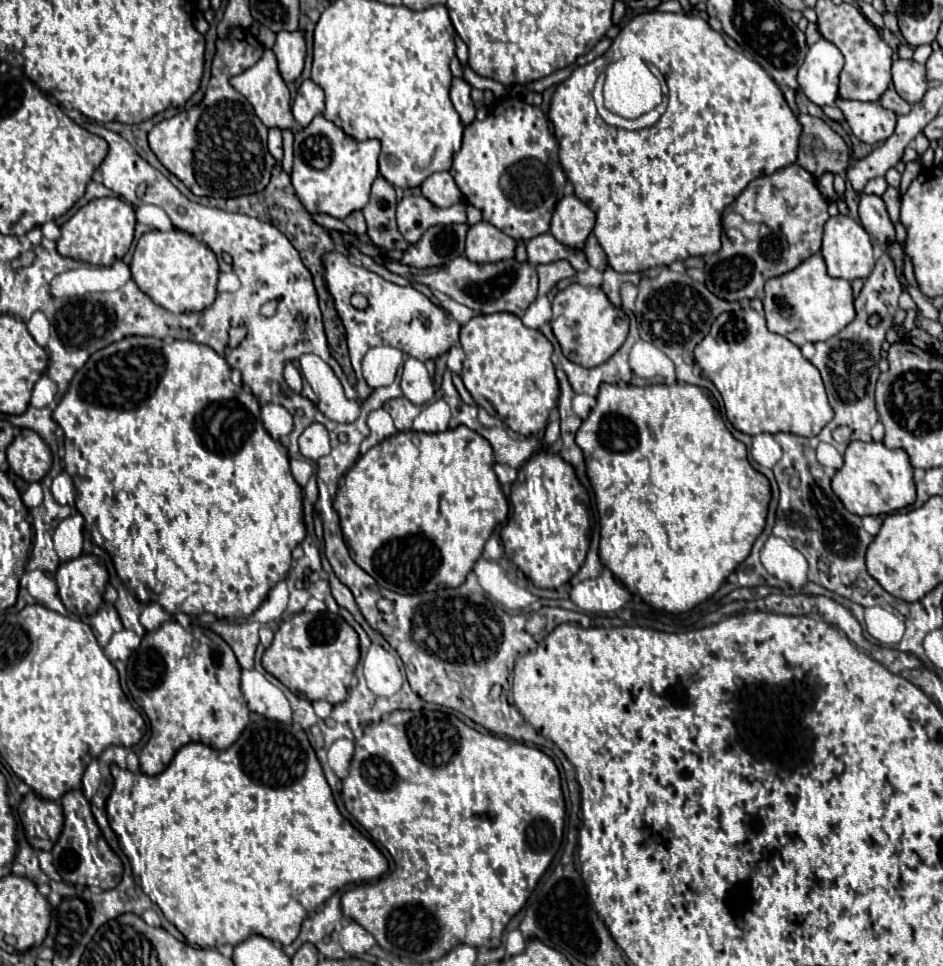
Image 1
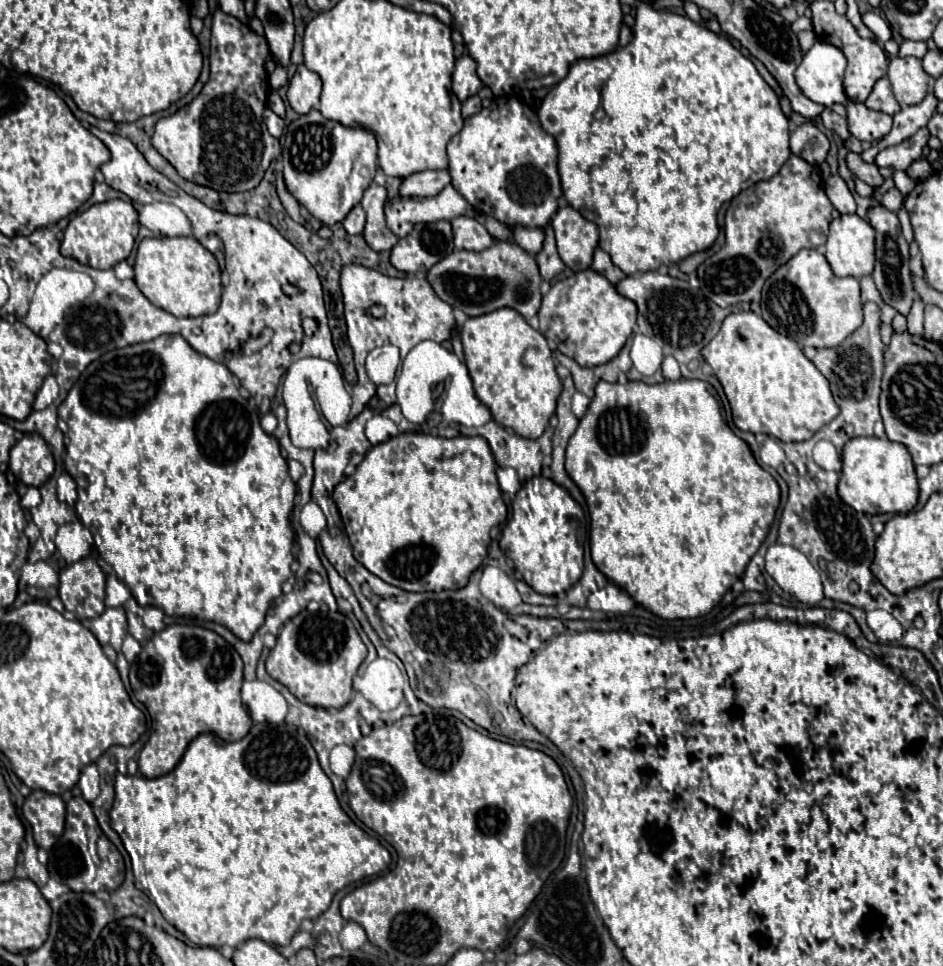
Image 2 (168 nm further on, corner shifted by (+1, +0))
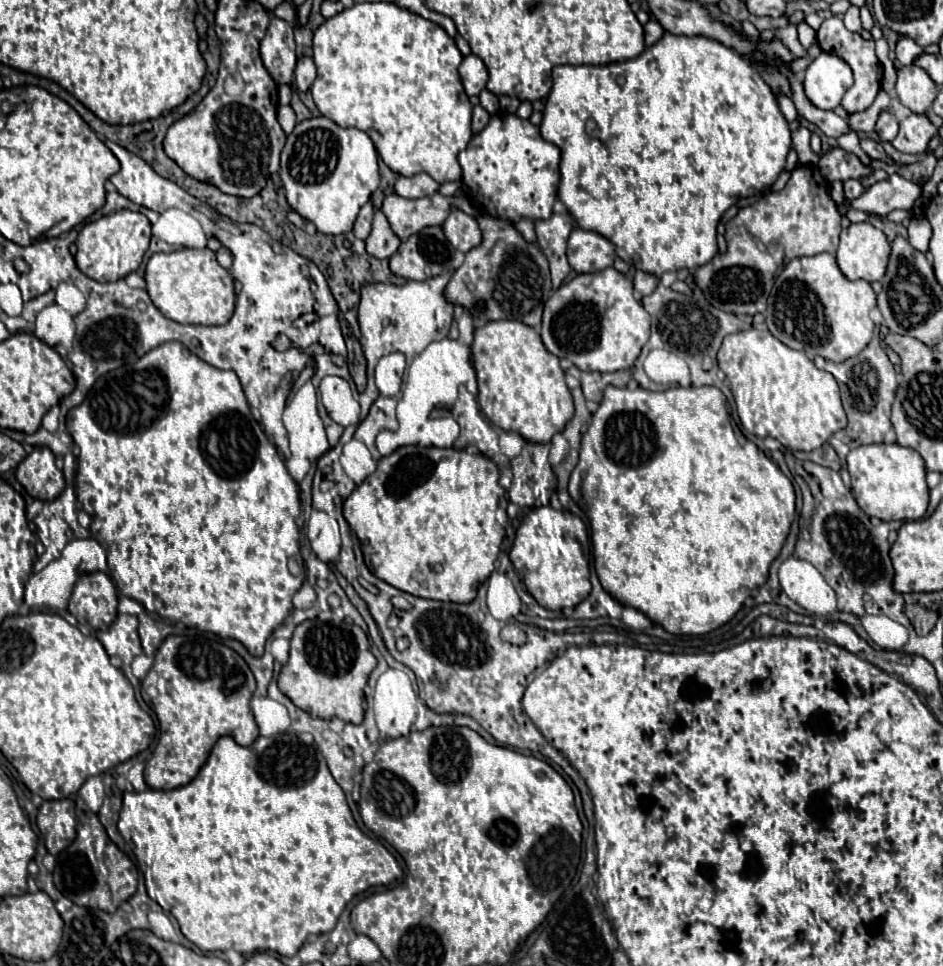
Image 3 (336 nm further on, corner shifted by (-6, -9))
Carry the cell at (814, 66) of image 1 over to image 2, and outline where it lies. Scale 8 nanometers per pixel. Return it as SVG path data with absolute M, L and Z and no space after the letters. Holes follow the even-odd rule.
M816 42L802 58L796 70L796 82L802 94L816 104L846 105L848 98L842 88L844 70L846 58L842 50L828 42Z

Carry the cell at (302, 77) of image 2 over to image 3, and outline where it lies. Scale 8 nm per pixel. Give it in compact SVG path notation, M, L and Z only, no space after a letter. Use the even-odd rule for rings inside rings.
M303 55L297 59L297 67L295 67L295 83L299 87L299 91L307 91L315 81L315 63L311 57Z

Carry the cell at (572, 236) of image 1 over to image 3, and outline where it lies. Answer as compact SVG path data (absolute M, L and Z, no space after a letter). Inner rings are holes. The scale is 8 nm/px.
M573 229L567 243L567 259L577 273L595 273L613 265L615 245L599 233Z

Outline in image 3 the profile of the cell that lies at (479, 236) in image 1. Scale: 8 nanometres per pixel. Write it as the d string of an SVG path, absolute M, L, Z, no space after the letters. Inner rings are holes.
M451 207L449 215L443 223L443 231L445 231L449 243L463 253L467 253L471 247L481 243L481 229L479 229L477 221L457 207Z

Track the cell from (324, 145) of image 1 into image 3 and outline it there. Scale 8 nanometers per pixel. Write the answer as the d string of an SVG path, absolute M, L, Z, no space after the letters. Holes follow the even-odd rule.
M311 117L297 123L293 133L287 135L285 147L281 151L279 177L283 181L287 203L291 205L291 209L295 209L305 221L313 223L319 233L343 235L353 229L359 209L371 199L371 193L379 187L377 151L371 137L365 131L339 127L327 117Z

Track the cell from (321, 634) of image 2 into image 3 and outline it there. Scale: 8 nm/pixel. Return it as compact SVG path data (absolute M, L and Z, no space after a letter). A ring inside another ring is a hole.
M311 619L303 621L297 625L293 637L291 637L291 651L289 651L289 661L283 665L279 673L279 689L295 703L295 707L303 709L311 717L319 719L333 719L339 717L345 723L355 723L359 725L363 721L363 687L367 685L369 673L377 667L375 655L371 653L369 639L361 627L355 623L327 623L321 619Z

